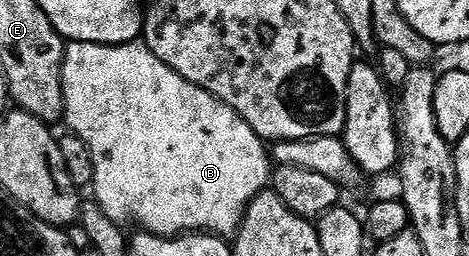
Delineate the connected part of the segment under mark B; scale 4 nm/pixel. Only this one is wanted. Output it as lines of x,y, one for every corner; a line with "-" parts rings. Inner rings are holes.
74,42
66,45
63,54
63,93
65,94
65,110
63,120
68,124
70,131
79,136
85,146
93,154
93,170
95,182
93,185
93,199
100,204
101,209
116,221
120,226
136,224
136,229
152,232
154,236
170,236
180,234
214,234
220,238
234,237
239,231
243,215
251,204
251,199
257,193
268,187
273,176
273,160
269,155
269,148
265,141
251,129
249,122
242,120
225,102
215,96
210,96
205,90
193,86
181,74
174,72
161,58
157,58
146,43
134,44
77,44

